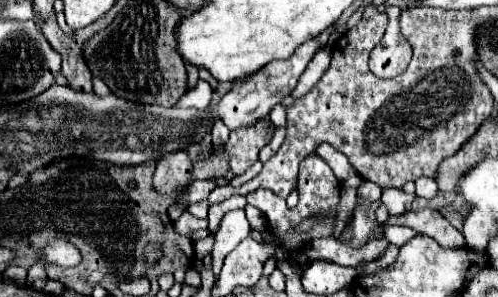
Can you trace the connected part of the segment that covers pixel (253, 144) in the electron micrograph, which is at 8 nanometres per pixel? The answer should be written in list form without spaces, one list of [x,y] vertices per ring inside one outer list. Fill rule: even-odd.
[[[269,117],[263,121],[257,121],[255,127],[251,129],[235,129],[229,135],[229,141],[223,149],[231,157],[231,171],[236,175],[246,172],[259,158],[259,149],[271,141],[273,137],[273,123]]]

